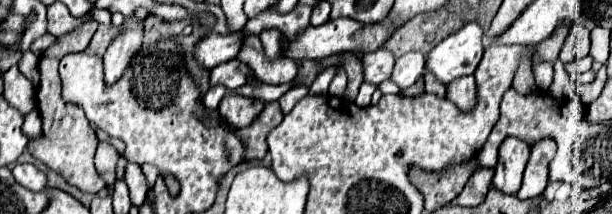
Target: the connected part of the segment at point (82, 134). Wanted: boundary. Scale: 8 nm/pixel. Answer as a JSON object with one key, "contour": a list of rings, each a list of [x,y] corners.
{"contour":[[[88,21],[82,27],[74,29],[72,33],[64,35],[58,39],[56,45],[48,47],[42,57],[40,57],[40,87],[38,87],[38,109],[44,121],[44,137],[40,141],[32,141],[28,143],[28,151],[40,159],[42,163],[46,163],[50,169],[54,169],[56,173],[60,173],[70,185],[78,187],[84,193],[98,193],[104,185],[104,181],[100,179],[100,175],[94,169],[94,151],[98,145],[98,137],[92,131],[84,111],[76,105],[70,105],[66,101],[62,101],[60,97],[60,77],[58,77],[58,63],[66,53],[78,53],[84,51],[96,31],[98,23],[96,21]]]}

